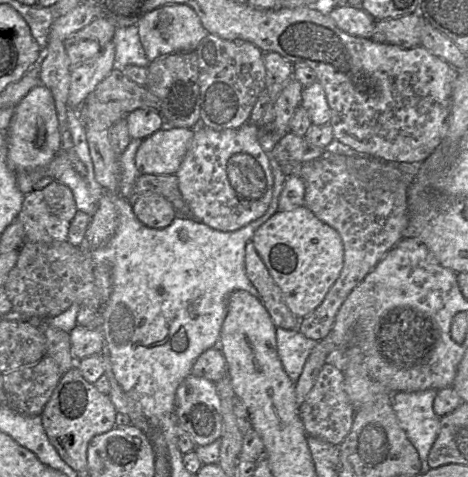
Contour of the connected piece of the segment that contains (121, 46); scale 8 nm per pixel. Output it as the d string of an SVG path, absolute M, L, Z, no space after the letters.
M136 25L116 28L112 42L115 46L115 68L123 70L128 65L146 68L149 65Z

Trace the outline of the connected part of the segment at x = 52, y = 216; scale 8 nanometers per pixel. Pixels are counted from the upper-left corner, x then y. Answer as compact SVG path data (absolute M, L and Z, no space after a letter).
M53 181L46 187L25 195L21 211L15 220L24 226L25 242L62 242L67 241L69 227L76 211L78 210L71 190L64 184Z

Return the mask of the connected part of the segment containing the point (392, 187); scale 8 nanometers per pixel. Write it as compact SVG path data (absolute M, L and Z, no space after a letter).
M326 151L322 156L307 162L278 161L286 176L297 176L305 184L304 205L320 220L334 228L344 246L344 265L323 302L308 316L300 319L298 330L307 338L321 341L332 330L335 317L351 291L371 272L379 261L404 237L408 223L408 190L416 176L419 164L386 162L367 155L346 155Z

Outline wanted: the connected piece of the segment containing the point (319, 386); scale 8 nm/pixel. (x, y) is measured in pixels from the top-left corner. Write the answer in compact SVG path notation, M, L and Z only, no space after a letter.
M326 363L299 409L307 436L339 446L350 433L355 411L344 388L343 372L335 365Z

